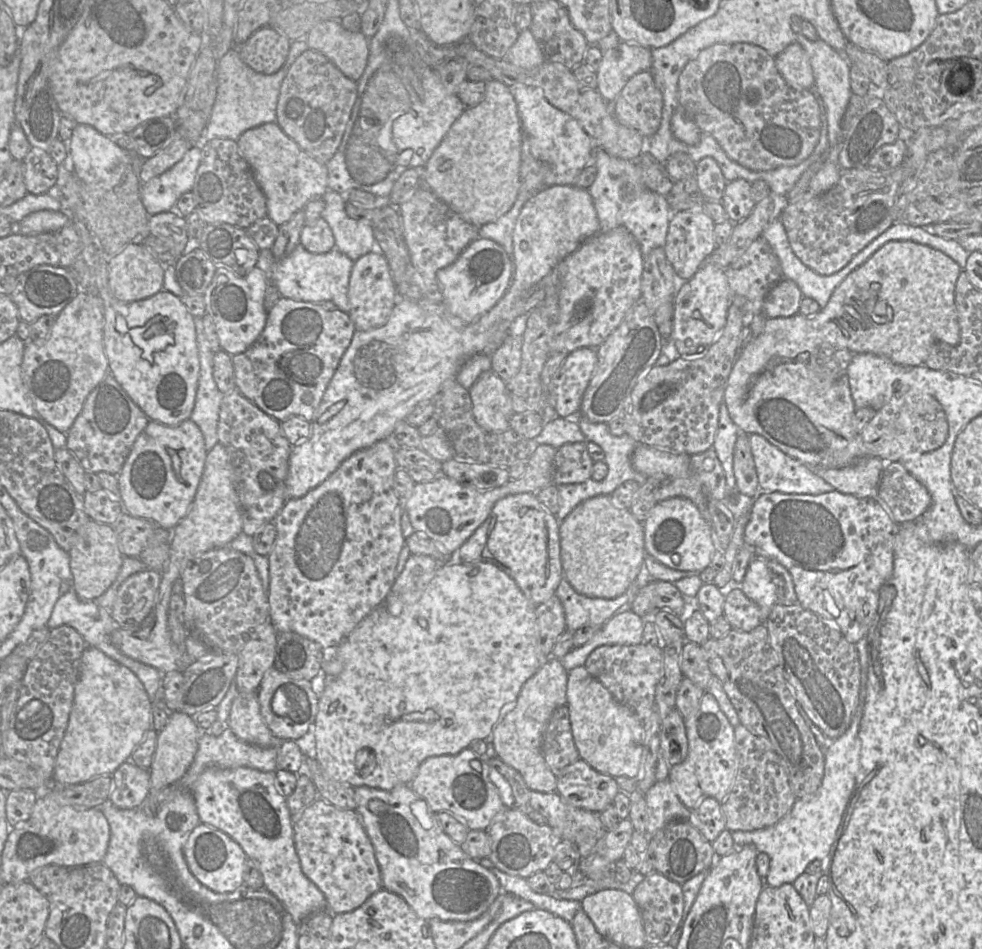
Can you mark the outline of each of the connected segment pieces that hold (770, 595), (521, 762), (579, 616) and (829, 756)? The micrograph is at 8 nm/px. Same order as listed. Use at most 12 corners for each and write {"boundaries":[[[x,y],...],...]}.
{"boundaries":[[[756,556],[740,584],[759,606],[763,622],[782,604],[767,564]],[[550,658],[496,725],[497,758],[535,792],[557,777],[542,738],[566,705],[568,671]],[[643,564],[614,599],[577,593],[563,577],[554,595],[566,630],[603,625],[631,611],[639,589],[653,580]],[[858,702],[818,789],[776,824],[731,831],[770,858],[765,885],[833,855],[857,786]]]}

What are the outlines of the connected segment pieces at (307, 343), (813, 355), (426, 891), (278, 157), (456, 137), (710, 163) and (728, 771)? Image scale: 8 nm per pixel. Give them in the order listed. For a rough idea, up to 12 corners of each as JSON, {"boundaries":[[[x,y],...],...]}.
{"boundaries":[[[281,297],[236,390],[311,421],[355,331],[346,312]],[[890,241],[813,316],[767,317],[729,416],[810,468],[858,461],[829,343],[924,366],[962,268]],[[409,785],[353,788],[382,889],[425,920],[502,893]],[[275,122],[237,140],[266,198],[288,221],[328,189],[325,164]],[[484,82],[422,183],[464,221],[516,200],[522,129],[509,87]],[[713,158],[696,162],[703,197],[721,201],[727,181]],[[710,693],[684,720],[669,769],[688,809],[722,802],[739,767],[734,727]]]}

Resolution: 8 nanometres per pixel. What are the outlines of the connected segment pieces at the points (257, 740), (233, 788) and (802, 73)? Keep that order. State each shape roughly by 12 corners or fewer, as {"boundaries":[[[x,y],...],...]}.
{"boundaries":[[[238,693],[228,728],[241,741],[278,747],[256,693]],[[209,768],[200,824],[222,831],[296,923],[330,911],[302,872],[275,772]],[[798,43],[775,56],[776,68],[795,89],[811,89],[814,76]]]}

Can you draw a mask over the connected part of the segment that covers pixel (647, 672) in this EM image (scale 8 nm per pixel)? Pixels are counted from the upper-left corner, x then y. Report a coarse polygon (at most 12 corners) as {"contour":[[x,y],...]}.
{"contour":[[604,645],[584,664],[639,718],[655,711],[663,648]]}

